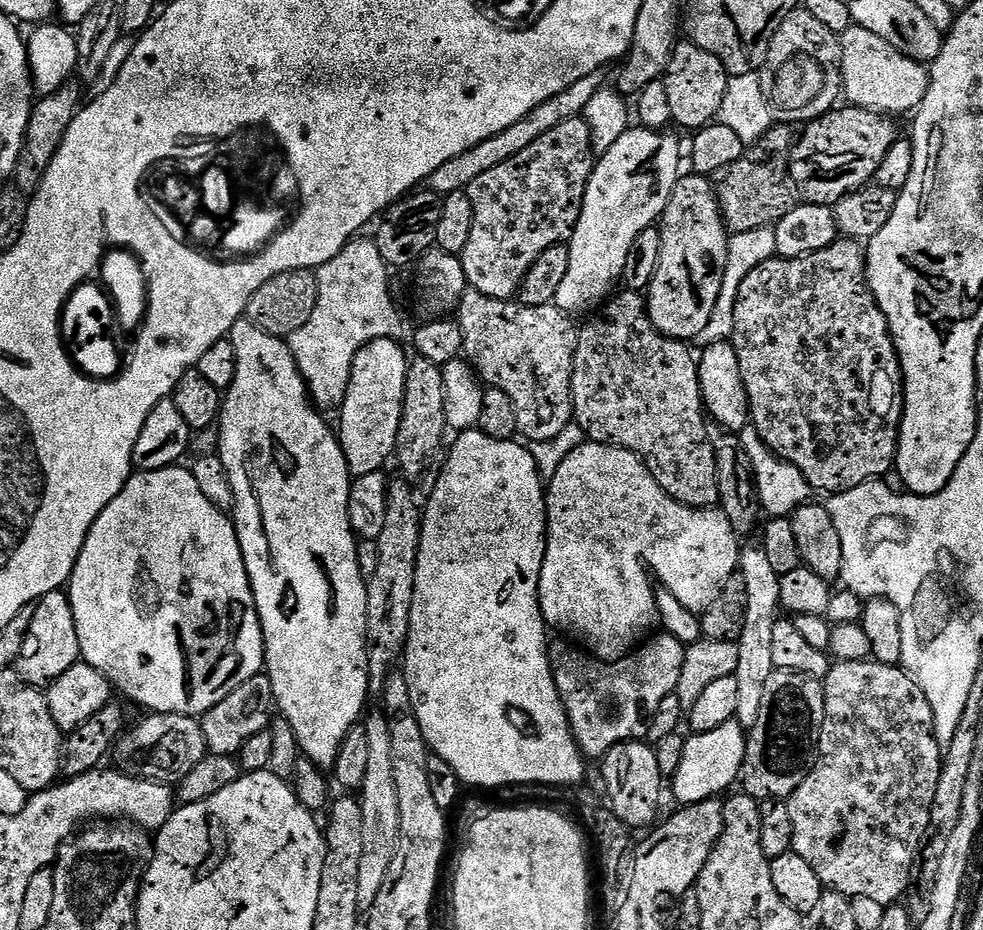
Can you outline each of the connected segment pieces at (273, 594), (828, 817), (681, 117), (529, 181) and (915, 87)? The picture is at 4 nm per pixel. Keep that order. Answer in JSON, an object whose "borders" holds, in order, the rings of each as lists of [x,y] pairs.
{"borders":[[[[241,318],[230,333],[230,341],[236,354],[236,374],[233,384],[222,396],[222,407],[218,421],[218,455],[226,466],[228,477],[232,483],[232,493],[236,499],[234,505],[234,523],[236,537],[242,550],[242,558],[246,562],[248,581],[252,587],[252,597],[260,615],[260,625],[264,635],[264,668],[274,686],[276,708],[283,719],[290,722],[294,734],[300,743],[300,751],[309,760],[328,770],[338,758],[338,750],[346,738],[346,734],[365,715],[364,703],[370,699],[368,690],[368,630],[366,628],[366,606],[368,605],[368,586],[359,573],[358,554],[356,547],[358,537],[350,526],[348,503],[353,477],[349,475],[347,460],[343,456],[337,433],[323,420],[321,413],[314,407],[306,381],[296,365],[294,354],[288,349],[281,337],[272,336],[253,324],[247,318]]],[[[874,659],[841,660],[829,667],[828,675],[824,677],[824,721],[820,735],[820,747],[816,767],[798,786],[798,790],[788,800],[790,822],[794,822],[794,838],[792,851],[797,852],[814,869],[814,874],[823,882],[825,889],[841,892],[849,898],[871,898],[882,905],[895,904],[905,899],[910,882],[910,870],[914,866],[914,858],[918,854],[918,846],[926,834],[926,826],[930,826],[930,806],[934,806],[934,794],[938,790],[940,777],[940,761],[942,745],[938,742],[934,730],[934,710],[930,710],[930,702],[926,702],[926,694],[912,681],[912,677],[903,667],[895,664],[880,664]]],[[[691,42],[677,43],[668,58],[668,68],[662,77],[666,86],[667,100],[670,102],[673,125],[699,130],[716,120],[718,110],[722,110],[722,98],[726,98],[726,86],[730,79],[727,70],[714,58]]],[[[579,116],[570,118],[570,122],[562,122],[562,126],[542,134],[542,138],[538,138],[538,142],[533,142],[527,150],[521,150],[514,158],[474,178],[466,190],[470,206],[474,206],[474,227],[470,230],[466,250],[459,255],[468,288],[495,300],[512,300],[539,256],[550,246],[569,243],[582,214],[586,186],[592,177],[593,167],[590,126],[583,116]]],[[[853,26],[839,33],[839,37],[842,46],[842,96],[851,107],[879,112],[889,118],[897,118],[903,112],[912,114],[919,109],[930,79],[925,65],[894,50],[890,42],[882,42],[882,38],[870,34],[870,30]]]]}

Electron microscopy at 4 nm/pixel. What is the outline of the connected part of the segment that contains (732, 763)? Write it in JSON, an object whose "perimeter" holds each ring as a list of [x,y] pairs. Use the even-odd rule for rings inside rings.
{"perimeter":[[[737,720],[718,726],[718,730],[689,735],[684,742],[682,762],[676,775],[671,777],[670,792],[680,799],[681,805],[697,804],[727,793],[732,783],[741,779],[746,758],[748,738],[746,730]],[[724,792],[724,793],[720,793]]]}

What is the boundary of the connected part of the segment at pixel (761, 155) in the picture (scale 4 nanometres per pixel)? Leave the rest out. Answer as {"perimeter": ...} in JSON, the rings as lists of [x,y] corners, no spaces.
{"perimeter":[[[777,123],[760,141],[745,147],[738,162],[730,162],[730,166],[716,172],[716,201],[729,233],[772,228],[794,207],[794,188],[788,174],[788,161],[792,158],[794,143],[792,132],[789,125]]]}

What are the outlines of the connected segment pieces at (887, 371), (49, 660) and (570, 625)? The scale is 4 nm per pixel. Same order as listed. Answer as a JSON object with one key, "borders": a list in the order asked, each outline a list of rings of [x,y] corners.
{"borders":[[[[838,238],[830,246],[826,246],[826,250],[818,250],[814,254],[806,254],[798,258],[773,258],[766,262],[762,262],[752,273],[748,274],[742,281],[741,289],[738,290],[737,305],[734,306],[734,328],[730,339],[732,349],[738,354],[738,366],[742,370],[742,382],[744,389],[748,395],[748,410],[750,413],[751,427],[758,430],[760,440],[766,447],[774,453],[779,460],[785,460],[786,463],[792,464],[806,478],[806,482],[817,493],[835,494],[837,492],[845,492],[854,486],[862,486],[869,484],[872,480],[880,480],[884,478],[887,472],[893,471],[896,463],[896,447],[900,444],[900,420],[904,417],[904,375],[900,373],[900,359],[896,353],[896,347],[892,341],[890,334],[890,326],[886,322],[886,318],[882,314],[882,310],[878,306],[878,302],[874,298],[874,294],[868,289],[868,277],[866,275],[866,248],[861,241],[849,240],[847,238]]],[[[67,591],[51,592],[36,601],[34,622],[30,622],[30,630],[26,634],[26,642],[22,646],[22,654],[14,665],[25,682],[34,688],[43,689],[53,684],[70,666],[81,659],[78,642],[78,626],[75,625],[74,610],[68,600]]],[[[586,442],[578,450],[574,450],[574,454],[570,454],[570,458],[566,458],[566,462],[562,462],[555,468],[552,479],[547,481],[546,495],[548,497],[548,545],[540,575],[540,609],[544,615],[544,622],[549,629],[556,631],[557,628],[560,631],[557,633],[571,638],[579,647],[598,657],[599,660],[611,662],[621,660],[624,656],[631,656],[637,645],[653,631],[653,629],[651,630],[652,624],[654,628],[657,623],[656,588],[654,583],[652,584],[651,578],[648,577],[647,570],[644,569],[644,560],[648,563],[649,570],[660,579],[659,587],[670,590],[674,594],[674,598],[678,598],[678,602],[682,602],[682,606],[686,606],[686,610],[697,614],[703,614],[714,602],[714,598],[718,598],[718,594],[722,594],[728,579],[737,575],[742,544],[719,507],[687,508],[685,504],[680,504],[674,498],[670,498],[662,490],[662,486],[658,486],[658,482],[652,477],[648,467],[632,452],[612,448],[609,444]]]]}

